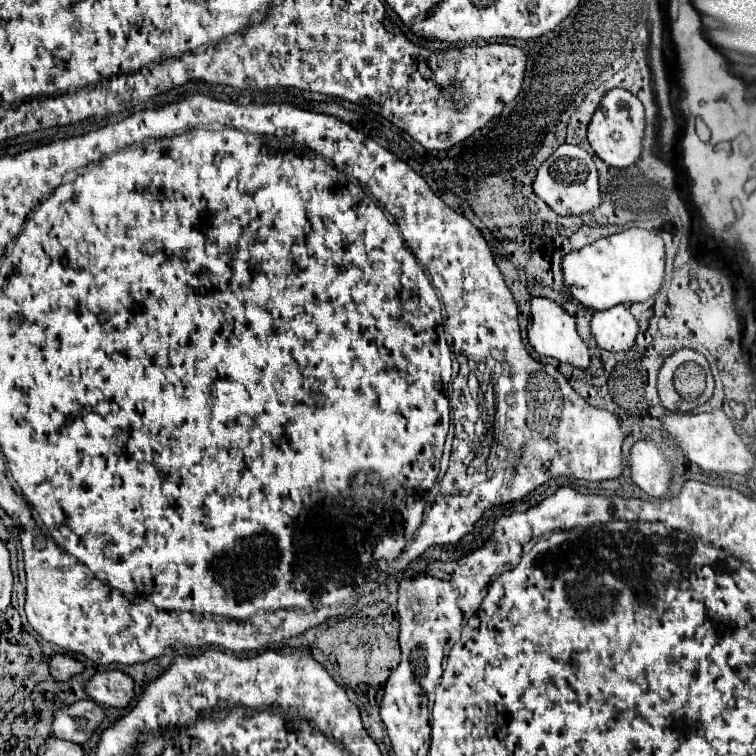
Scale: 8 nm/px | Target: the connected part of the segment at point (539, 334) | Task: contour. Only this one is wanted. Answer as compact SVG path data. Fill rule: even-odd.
M539 296L539 298L531 300L531 318L529 318L529 326L527 326L527 338L539 356L555 358L559 362L565 362L565 364L571 364L577 368L589 366L589 348L575 330L575 318L569 316L557 302L553 302L549 298Z

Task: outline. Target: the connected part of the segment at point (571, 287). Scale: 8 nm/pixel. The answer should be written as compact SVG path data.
M627 228L619 234L599 238L581 250L569 252L563 262L563 280L569 294L591 310L609 310L625 302L645 302L663 284L665 246L661 236L643 228Z

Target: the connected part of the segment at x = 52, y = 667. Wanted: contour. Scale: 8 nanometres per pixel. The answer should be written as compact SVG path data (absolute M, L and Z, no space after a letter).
M55 654L49 662L49 672L55 680L69 680L71 676L75 674L81 674L83 672L83 664L71 656L65 656L65 654Z

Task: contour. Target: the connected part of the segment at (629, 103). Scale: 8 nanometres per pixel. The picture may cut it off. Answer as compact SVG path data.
M611 88L605 92L599 108L595 110L587 126L587 140L603 162L615 168L627 168L641 158L643 130L645 130L645 112L637 96L633 96L629 90Z

